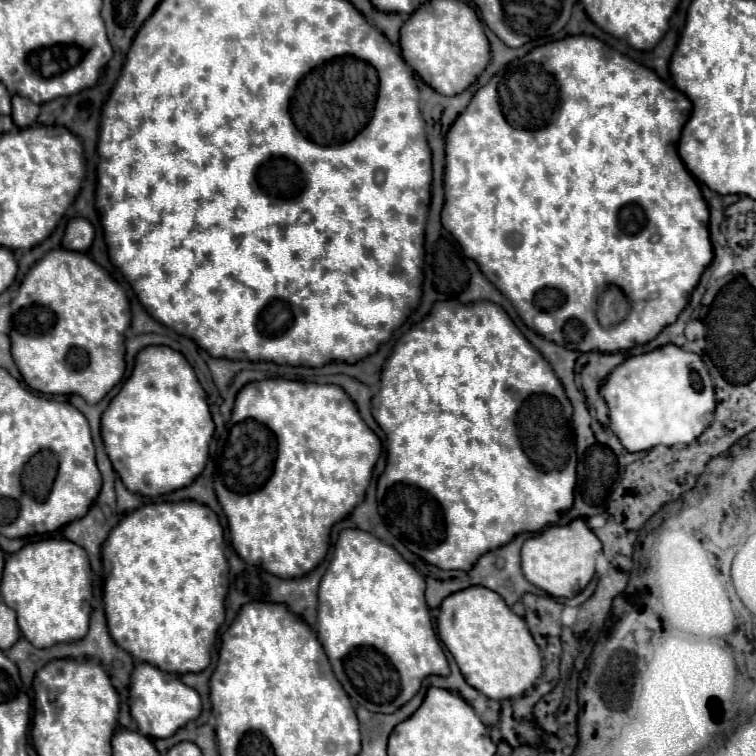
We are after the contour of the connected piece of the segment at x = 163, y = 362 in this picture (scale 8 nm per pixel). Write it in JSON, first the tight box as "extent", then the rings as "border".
{"extent":[102,346,214,498],"border":[[[148,346],[136,356],[132,376],[124,382],[122,390],[112,398],[102,416],[102,440],[114,470],[130,492],[150,498],[192,484],[206,466],[212,434],[214,422],[206,404],[206,392],[202,390],[188,360],[168,346]]]}

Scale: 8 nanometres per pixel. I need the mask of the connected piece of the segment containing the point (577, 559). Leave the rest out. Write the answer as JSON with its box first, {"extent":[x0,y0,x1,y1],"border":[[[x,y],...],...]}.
{"extent":[522,518,602,598],"border":[[[582,518],[572,520],[566,526],[548,526],[534,538],[528,538],[522,546],[522,572],[528,582],[542,588],[554,598],[574,598],[580,594],[594,576],[594,564],[602,544],[596,534],[586,526]]]}

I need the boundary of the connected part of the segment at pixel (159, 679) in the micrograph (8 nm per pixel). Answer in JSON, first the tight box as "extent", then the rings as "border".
{"extent":[130,662,202,738],"border":[[[144,662],[136,664],[136,668],[132,670],[130,714],[136,720],[138,730],[144,736],[170,738],[172,734],[176,734],[176,730],[180,730],[182,726],[186,726],[192,720],[196,720],[200,716],[200,710],[202,710],[202,704],[200,704],[198,692],[194,688],[186,686],[184,682],[180,682],[180,678],[176,674],[162,672],[160,668],[154,668],[152,664],[144,664]]]}

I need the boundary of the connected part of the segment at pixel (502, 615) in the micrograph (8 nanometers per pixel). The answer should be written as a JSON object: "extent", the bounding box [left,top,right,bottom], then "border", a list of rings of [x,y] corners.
{"extent":[438,586,542,698],"border":[[[472,586],[448,596],[440,606],[438,636],[454,656],[466,682],[488,698],[522,696],[542,674],[542,654],[524,618],[516,616],[502,596],[488,588]]]}

